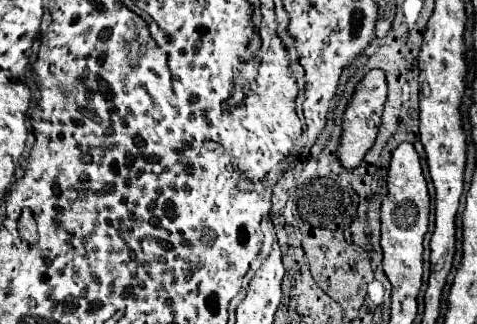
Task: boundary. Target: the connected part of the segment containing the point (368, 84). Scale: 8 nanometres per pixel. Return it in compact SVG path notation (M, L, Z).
M371 69L363 77L363 81L357 85L355 95L343 117L343 137L341 137L341 145L339 145L339 159L347 169L361 165L367 151L375 145L385 103L387 103L387 77L381 69Z

